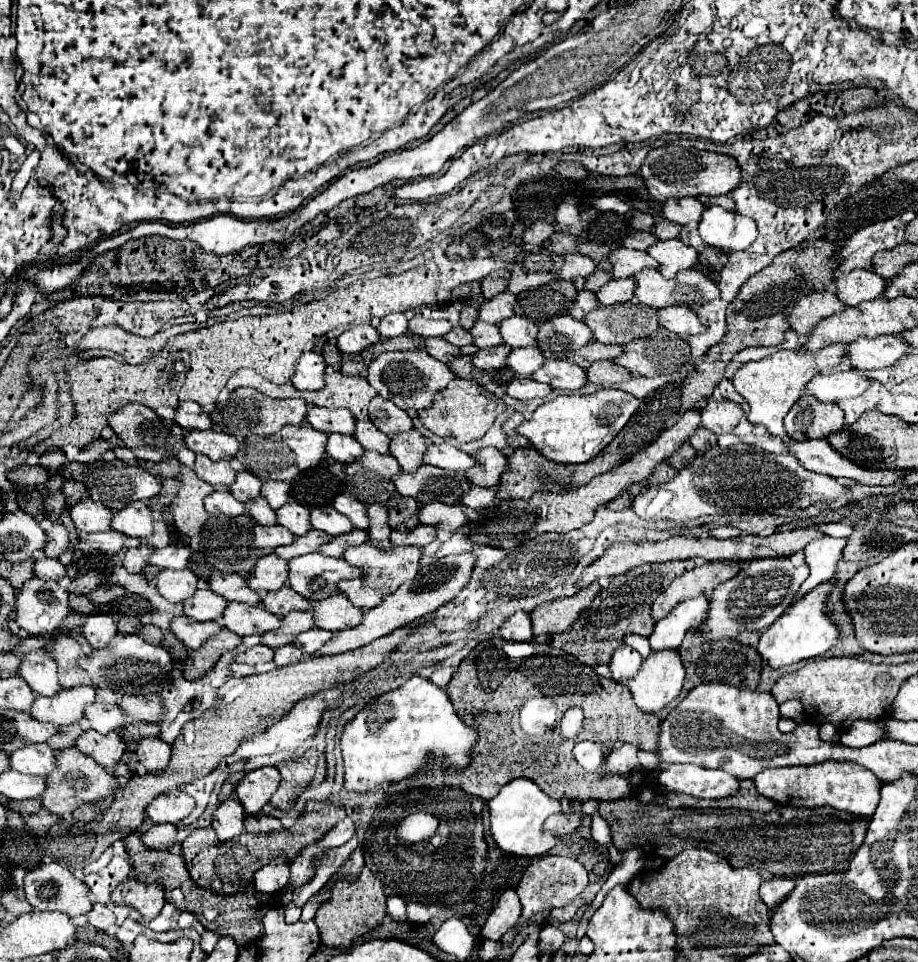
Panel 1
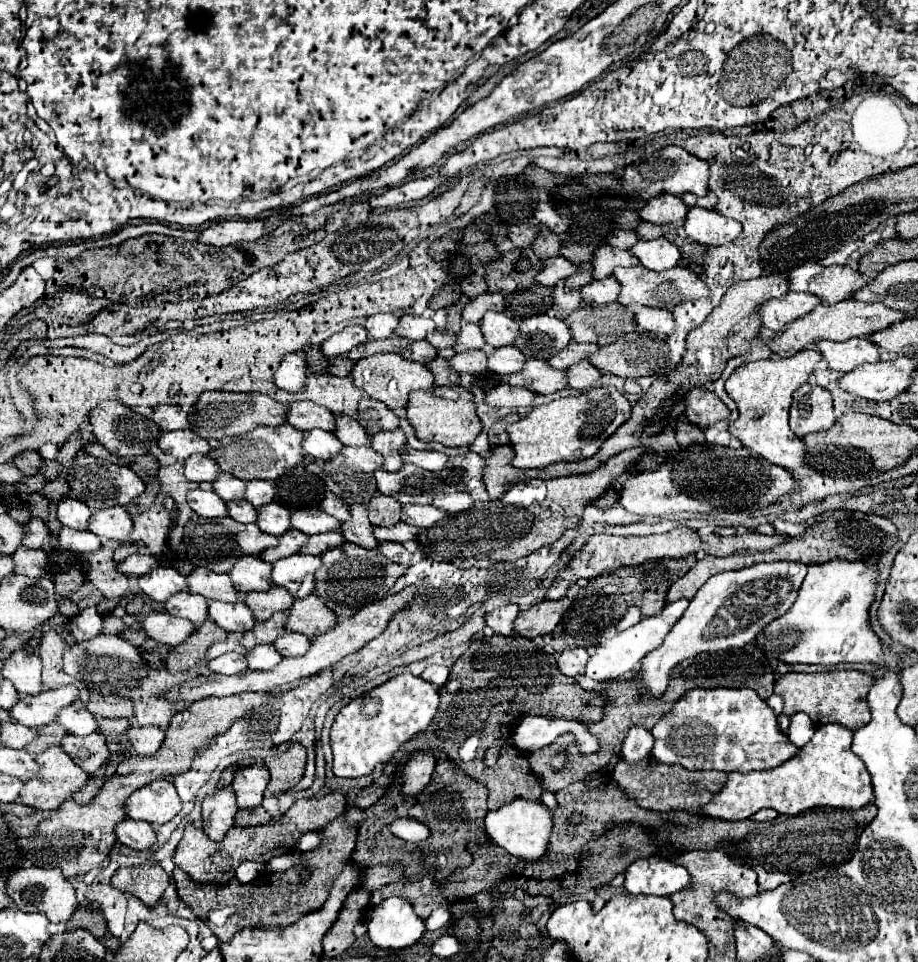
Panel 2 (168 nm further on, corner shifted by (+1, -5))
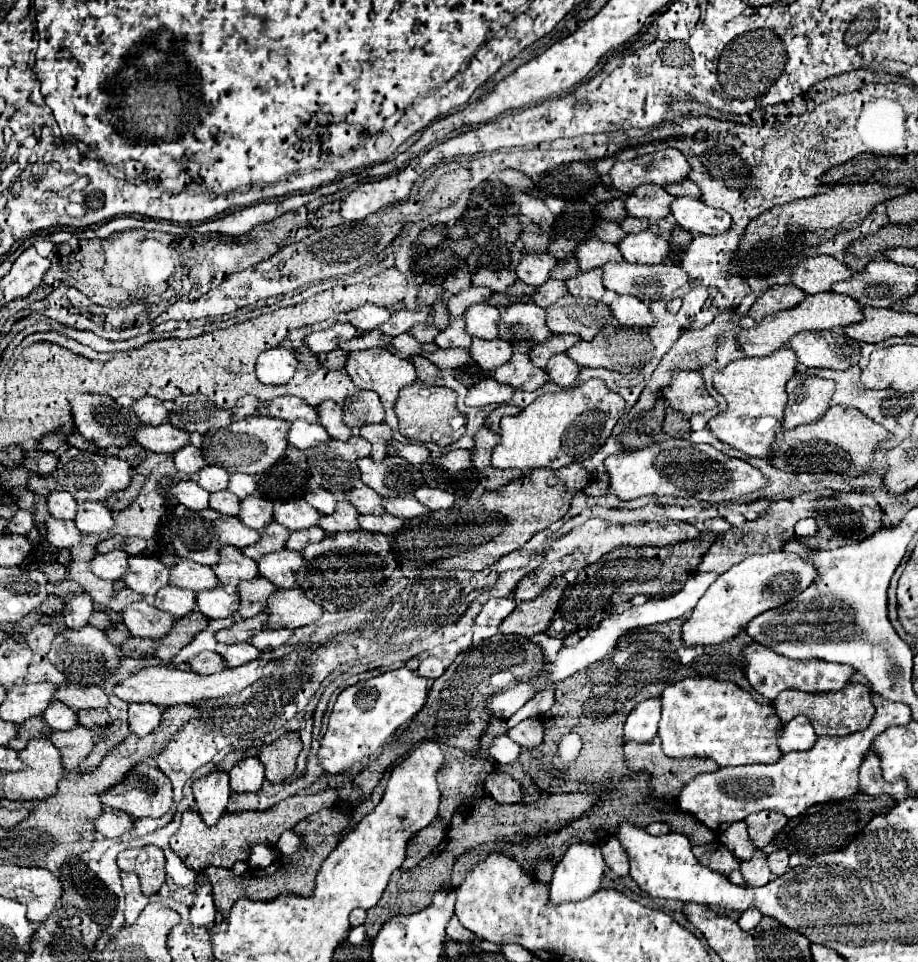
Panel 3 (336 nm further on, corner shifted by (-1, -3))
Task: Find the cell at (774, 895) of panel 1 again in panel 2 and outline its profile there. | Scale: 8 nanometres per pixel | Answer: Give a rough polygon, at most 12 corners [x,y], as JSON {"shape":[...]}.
{"shape":[[754,865],[761,890],[773,890],[789,882],[787,872],[768,872]]}

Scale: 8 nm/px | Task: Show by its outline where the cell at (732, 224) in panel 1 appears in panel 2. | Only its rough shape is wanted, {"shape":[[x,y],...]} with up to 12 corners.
{"shape":[[689,208],[683,228],[703,246],[721,246],[741,234],[737,220]]}

